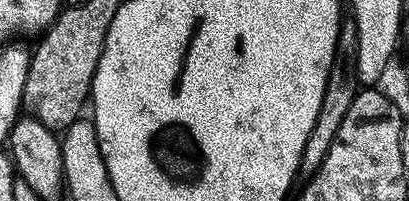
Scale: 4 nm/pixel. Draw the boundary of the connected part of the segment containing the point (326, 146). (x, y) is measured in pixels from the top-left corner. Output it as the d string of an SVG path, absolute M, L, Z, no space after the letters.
M351 18L341 19L334 62L330 66L330 74L326 78L326 90L322 94L322 106L318 110L318 118L314 122L314 130L310 130L310 138L306 138L306 146L302 150L299 171L301 177L311 178L322 166L322 162L330 150L330 142L334 142L334 137L338 135L338 130L342 126L342 118L346 118L346 110L350 110L354 98L362 90L362 85L358 78L357 46L358 30L356 29L355 21Z

